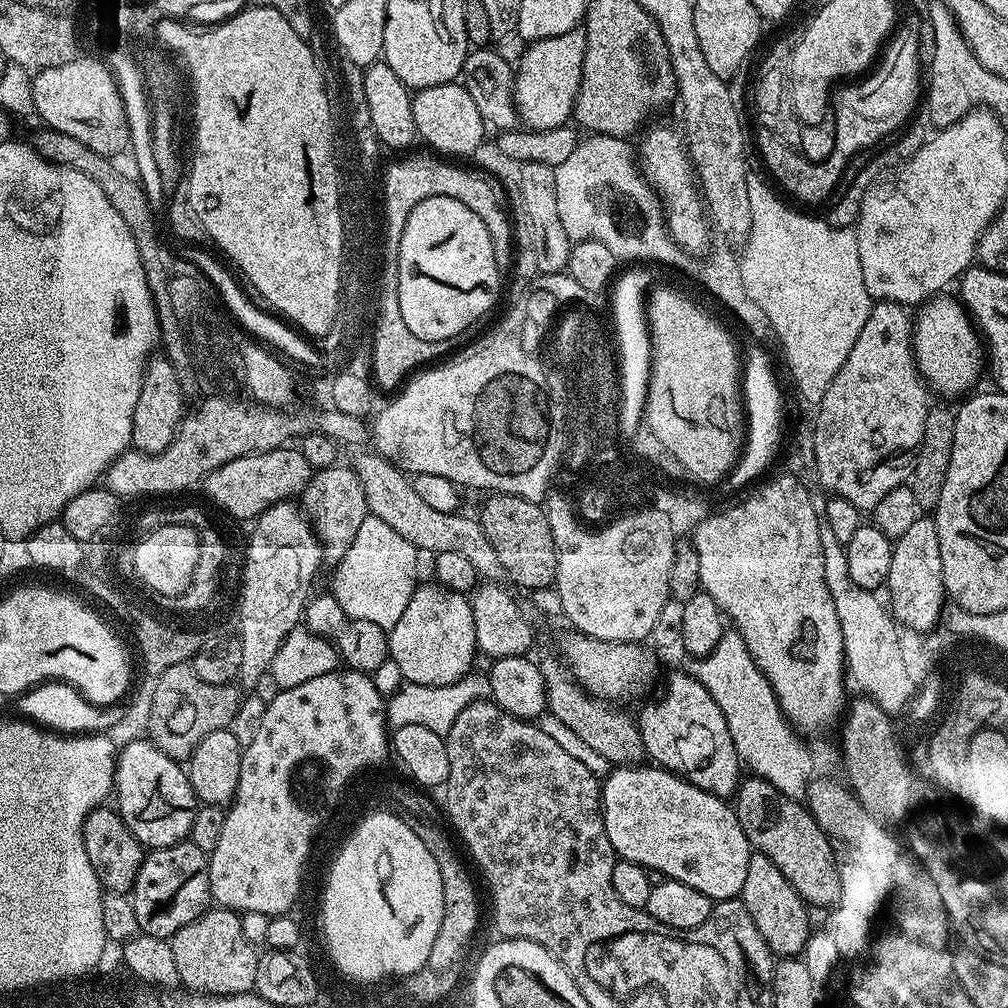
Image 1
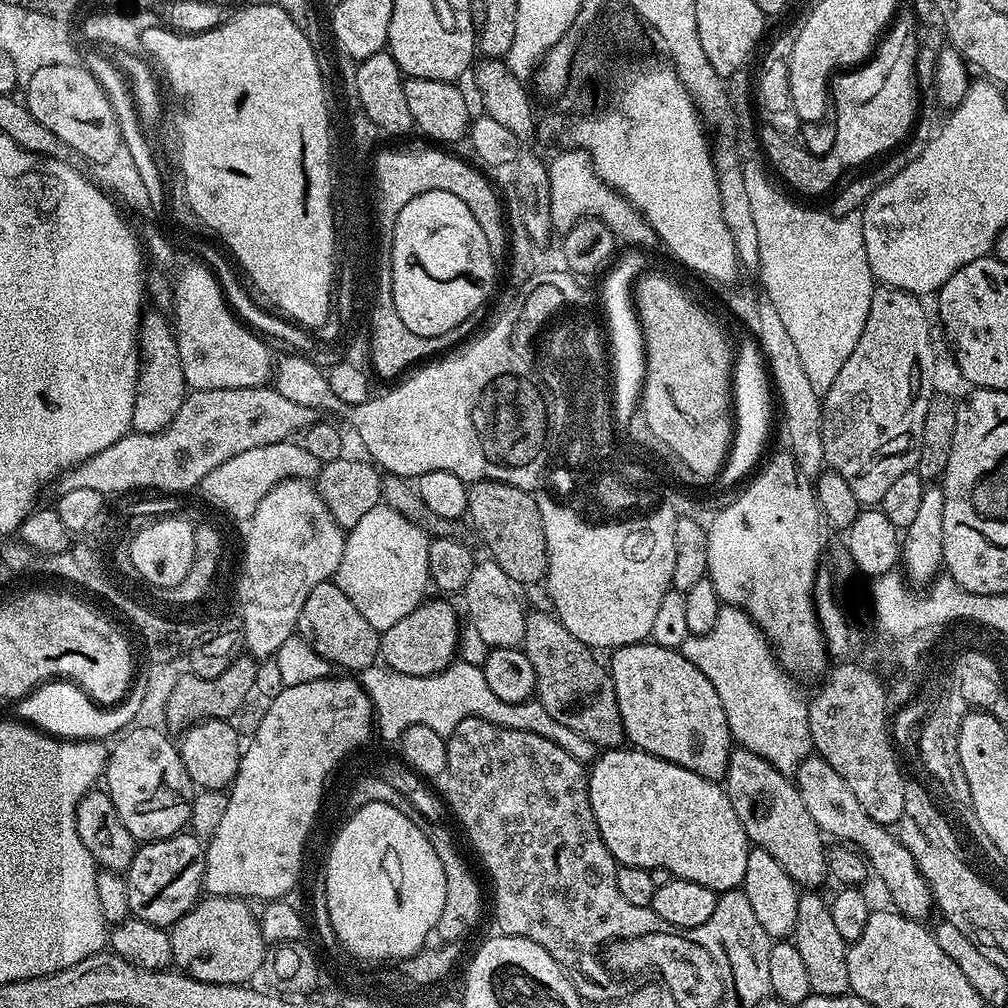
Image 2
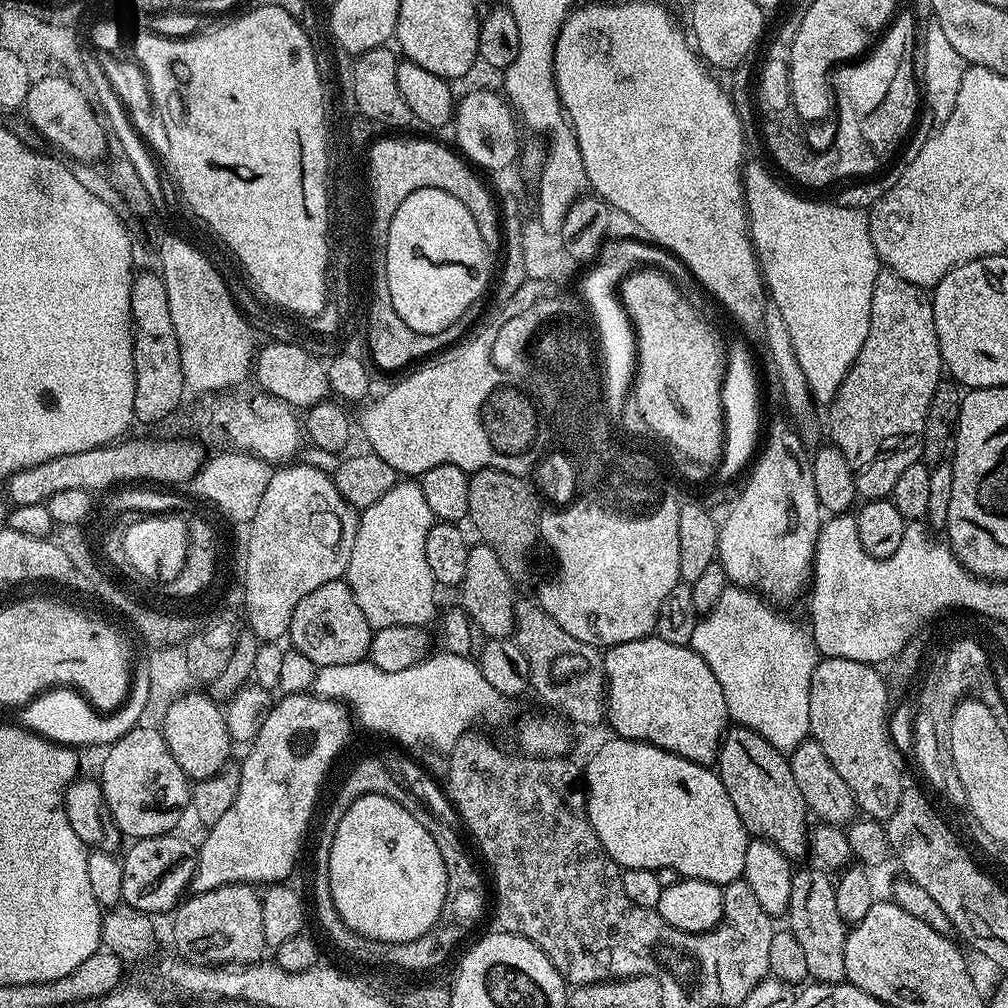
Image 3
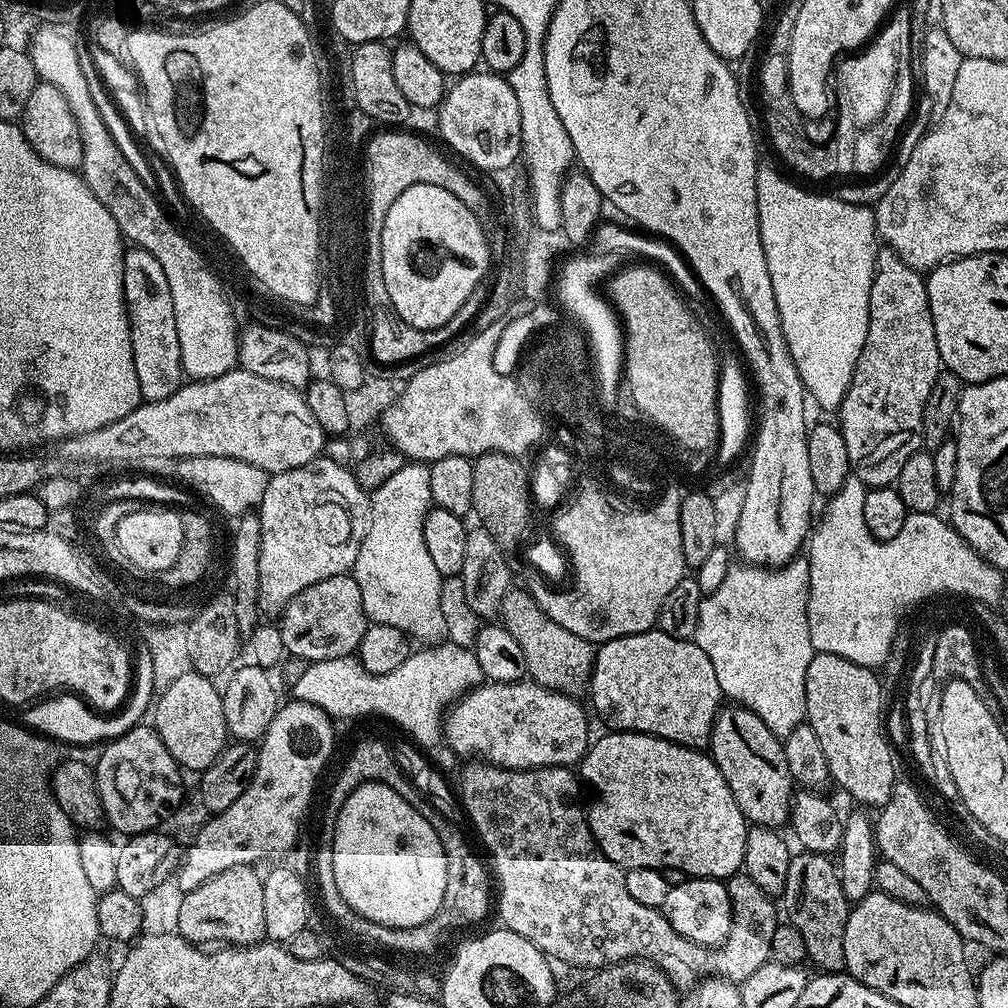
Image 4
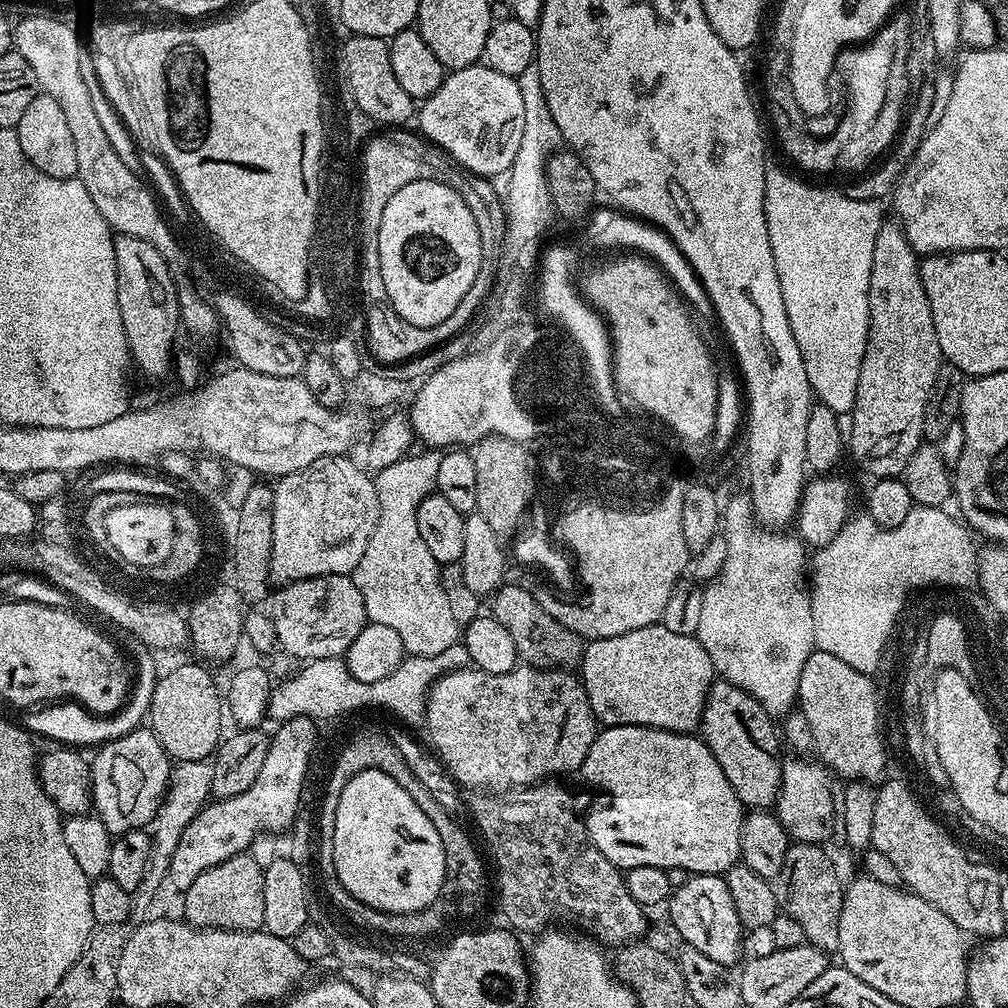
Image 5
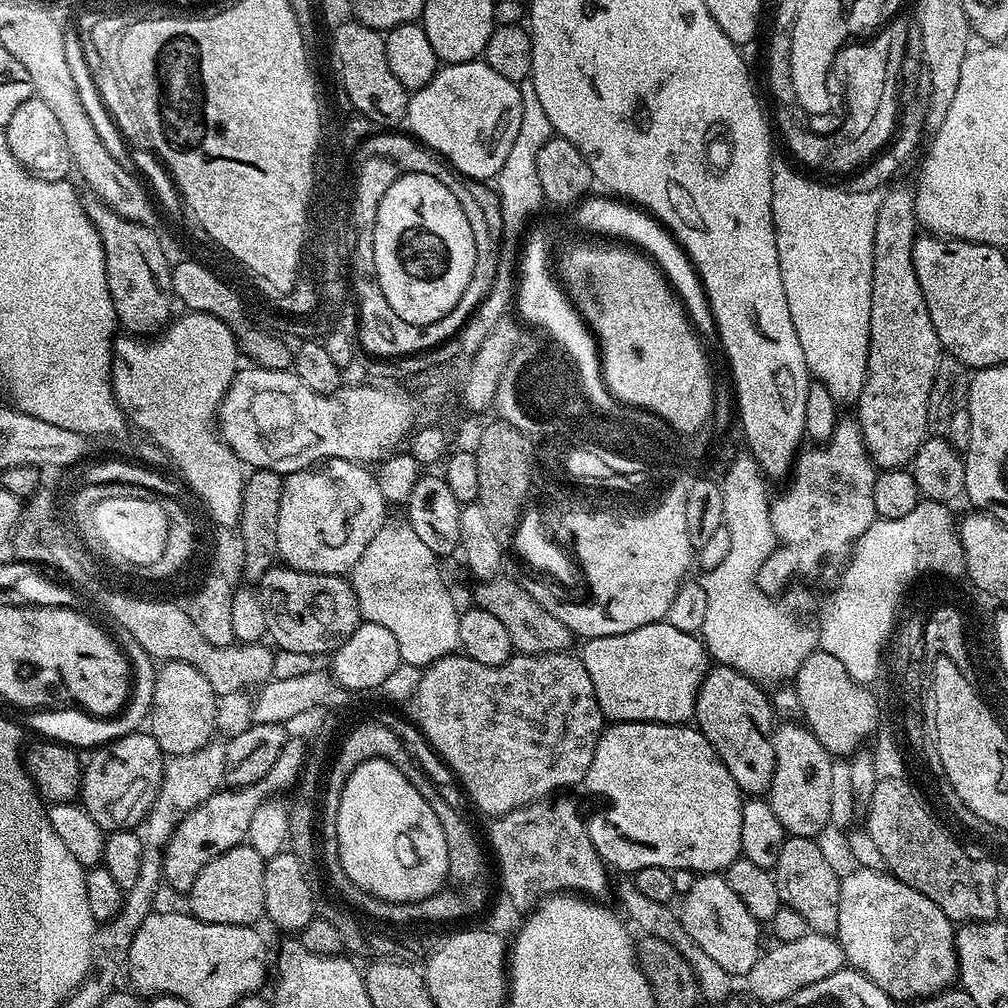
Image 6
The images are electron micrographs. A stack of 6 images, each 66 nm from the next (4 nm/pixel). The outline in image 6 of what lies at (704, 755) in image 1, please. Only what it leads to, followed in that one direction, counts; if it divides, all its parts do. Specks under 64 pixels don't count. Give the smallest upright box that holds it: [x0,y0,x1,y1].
[582,622,710,724]

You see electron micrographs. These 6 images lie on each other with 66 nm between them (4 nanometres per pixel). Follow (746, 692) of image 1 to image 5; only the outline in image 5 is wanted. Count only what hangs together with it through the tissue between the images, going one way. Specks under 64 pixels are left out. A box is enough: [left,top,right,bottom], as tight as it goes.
[695,494,816,714]

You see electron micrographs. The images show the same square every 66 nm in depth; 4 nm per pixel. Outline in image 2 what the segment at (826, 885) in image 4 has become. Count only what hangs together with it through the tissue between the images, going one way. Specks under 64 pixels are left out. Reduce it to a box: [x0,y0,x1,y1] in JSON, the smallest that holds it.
[794,890,850,996]

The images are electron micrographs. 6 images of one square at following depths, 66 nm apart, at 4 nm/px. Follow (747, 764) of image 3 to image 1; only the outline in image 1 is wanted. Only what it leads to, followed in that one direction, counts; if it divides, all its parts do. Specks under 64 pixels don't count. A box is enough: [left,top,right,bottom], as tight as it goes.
[734,775,841,906]

